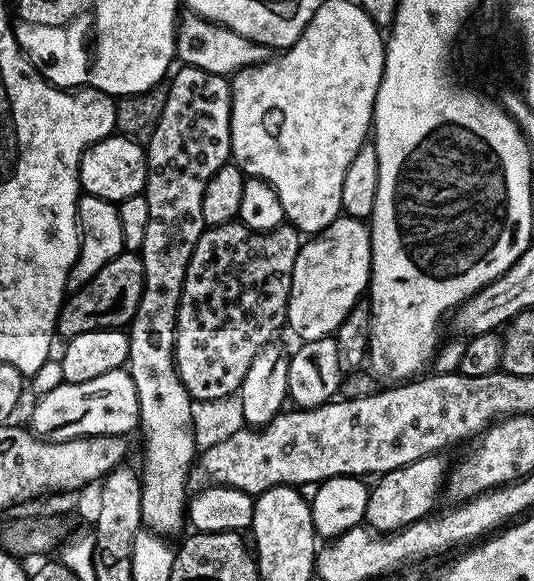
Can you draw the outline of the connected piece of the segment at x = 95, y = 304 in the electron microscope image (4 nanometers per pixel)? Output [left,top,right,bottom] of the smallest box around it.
[57,254,144,340]

